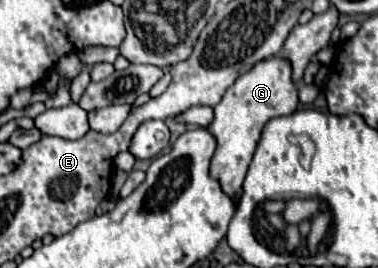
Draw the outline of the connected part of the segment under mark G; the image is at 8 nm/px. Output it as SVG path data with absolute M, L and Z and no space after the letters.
M275 56L269 60L261 60L249 72L241 74L235 84L225 92L223 100L213 108L215 116L207 130L217 142L215 154L211 158L211 176L221 184L221 190L239 204L243 192L243 178L261 138L265 124L271 118L287 116L297 110L297 88L291 80L291 66L285 58Z

